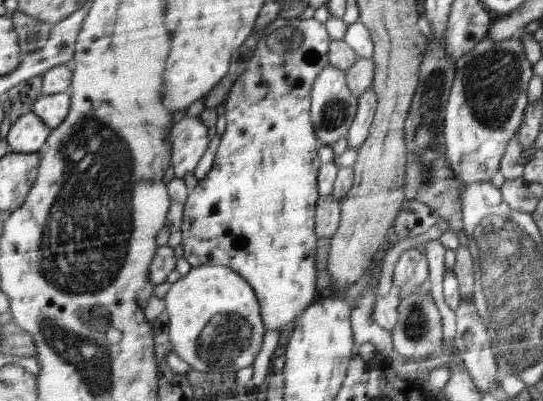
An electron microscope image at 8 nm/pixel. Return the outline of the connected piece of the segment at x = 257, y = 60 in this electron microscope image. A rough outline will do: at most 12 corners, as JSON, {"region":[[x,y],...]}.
{"region":[[275,18],[189,189],[183,258],[281,332],[315,297],[311,88],[329,35]]}

